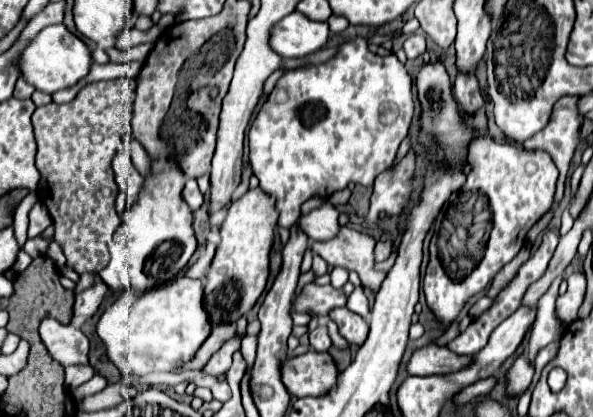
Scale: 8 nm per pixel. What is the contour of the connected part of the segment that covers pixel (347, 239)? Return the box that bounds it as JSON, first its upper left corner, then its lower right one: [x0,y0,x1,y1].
[312,226,388,294]

